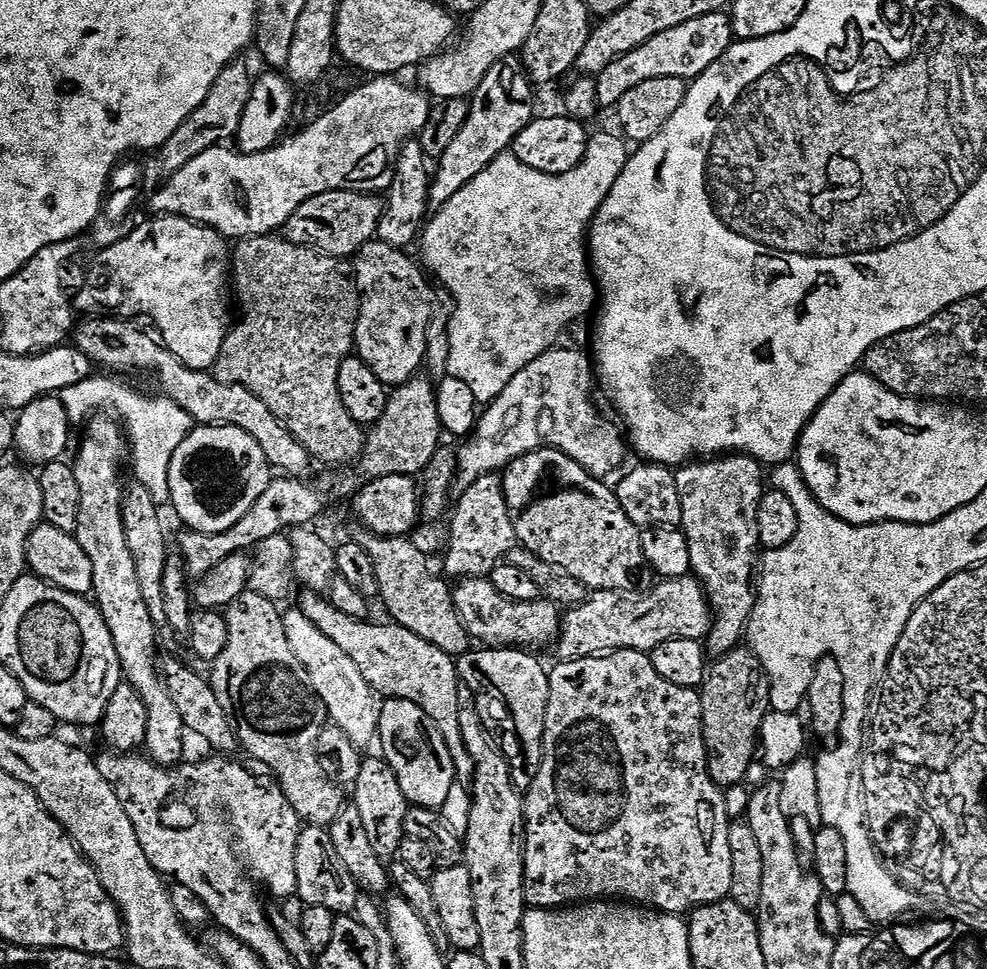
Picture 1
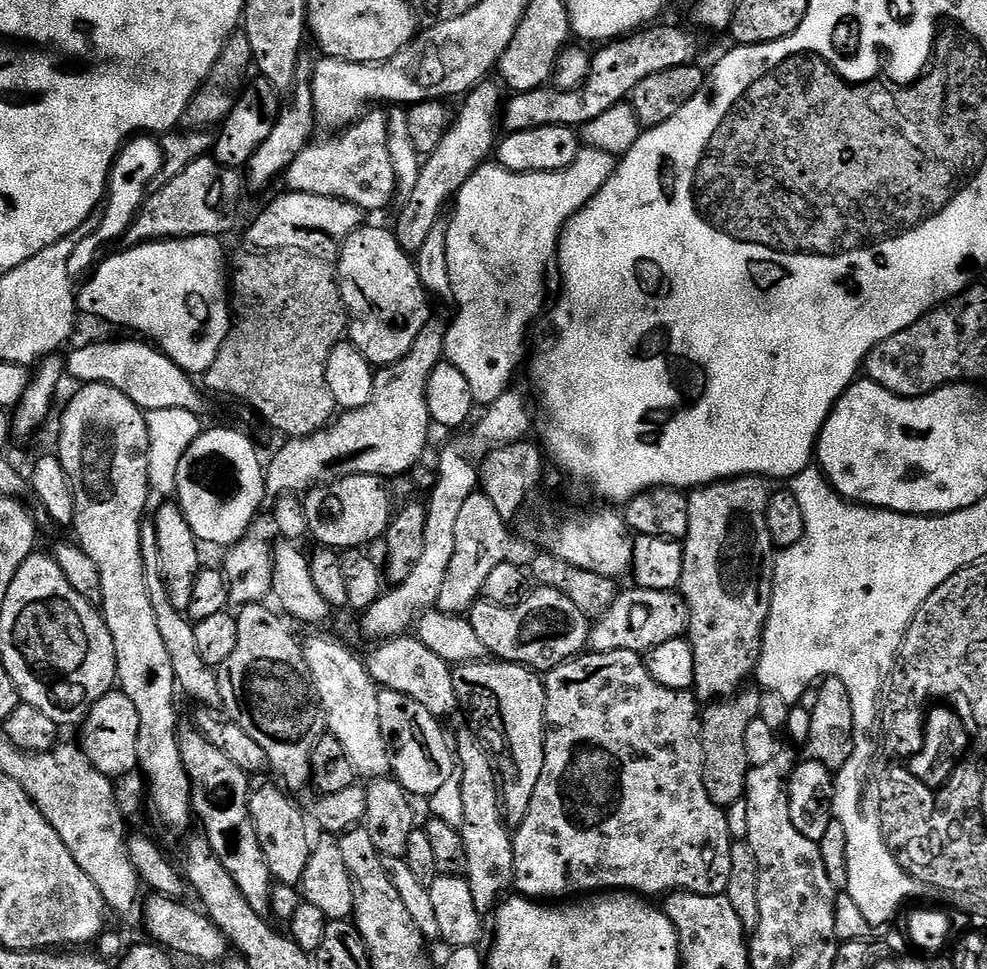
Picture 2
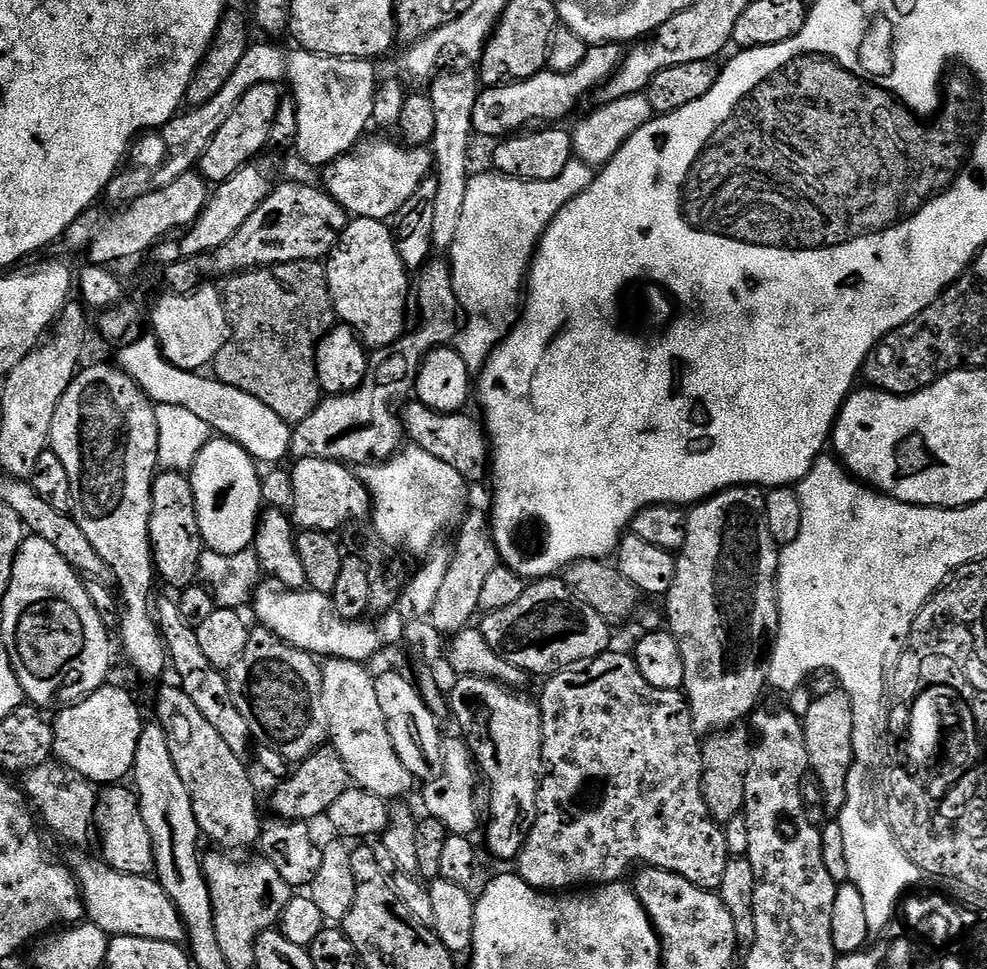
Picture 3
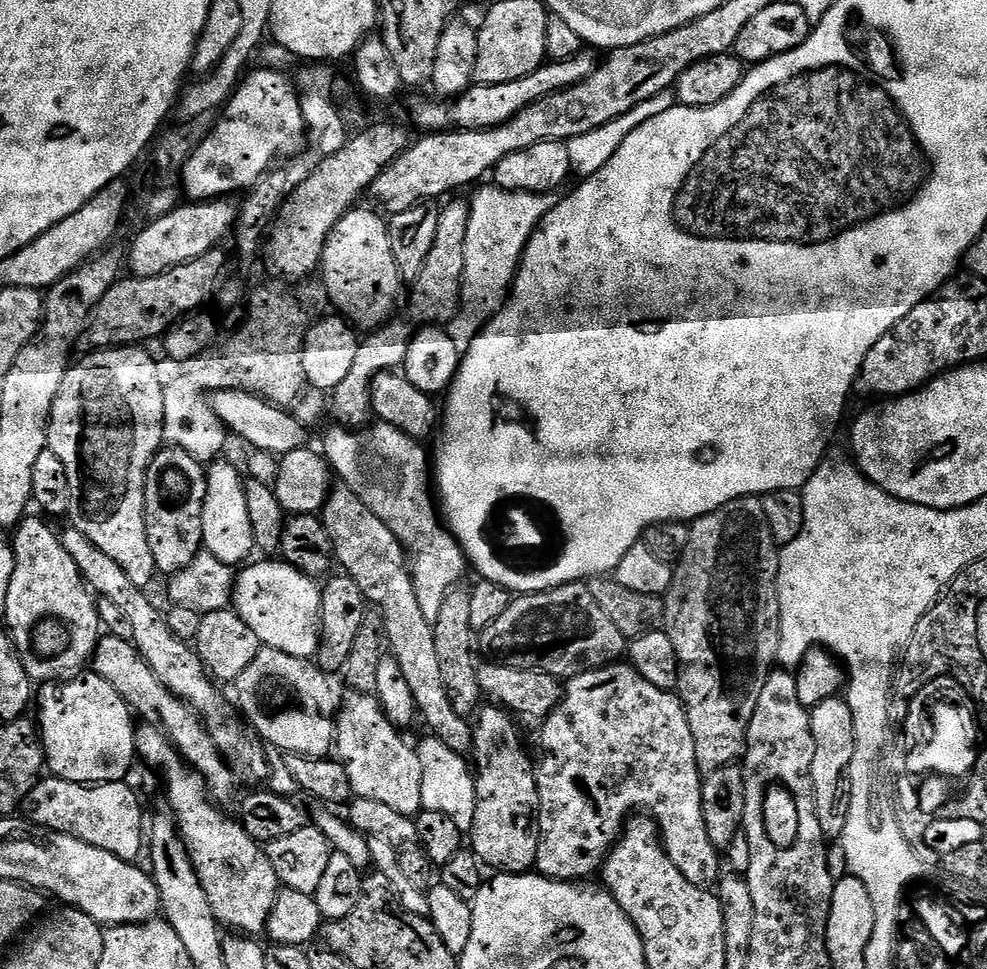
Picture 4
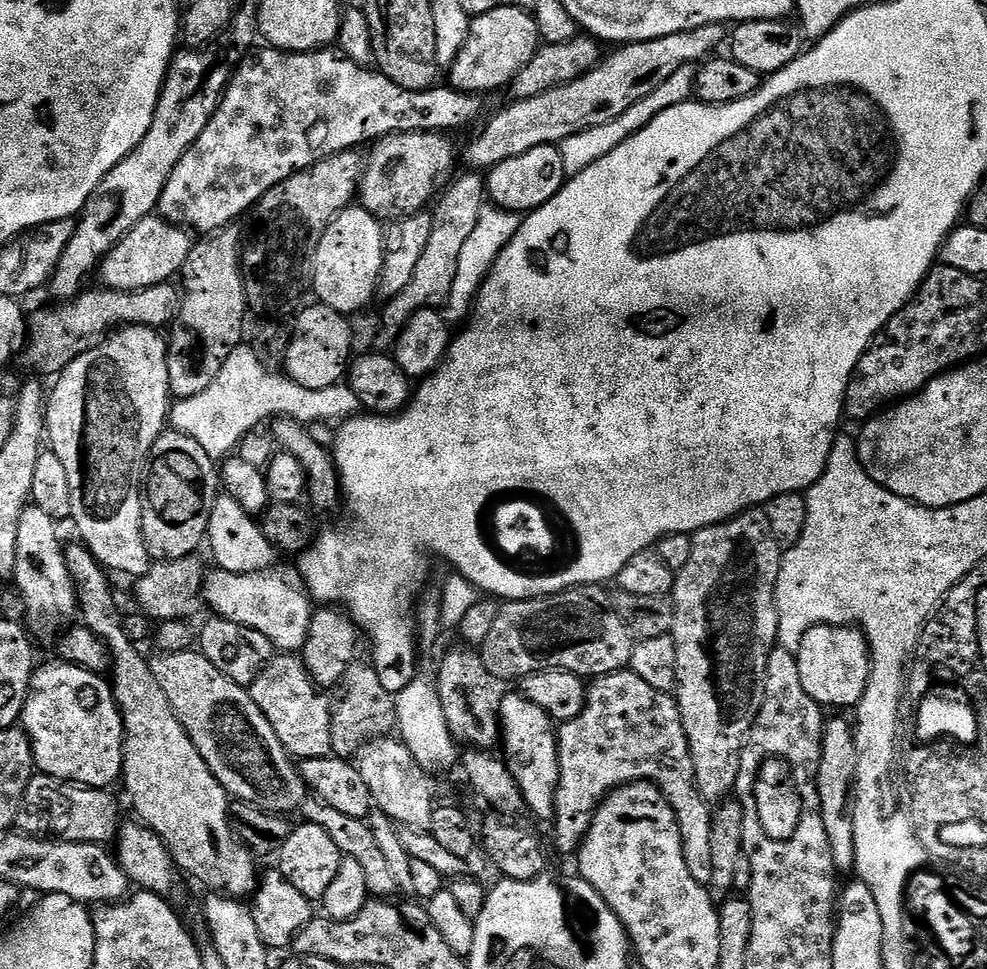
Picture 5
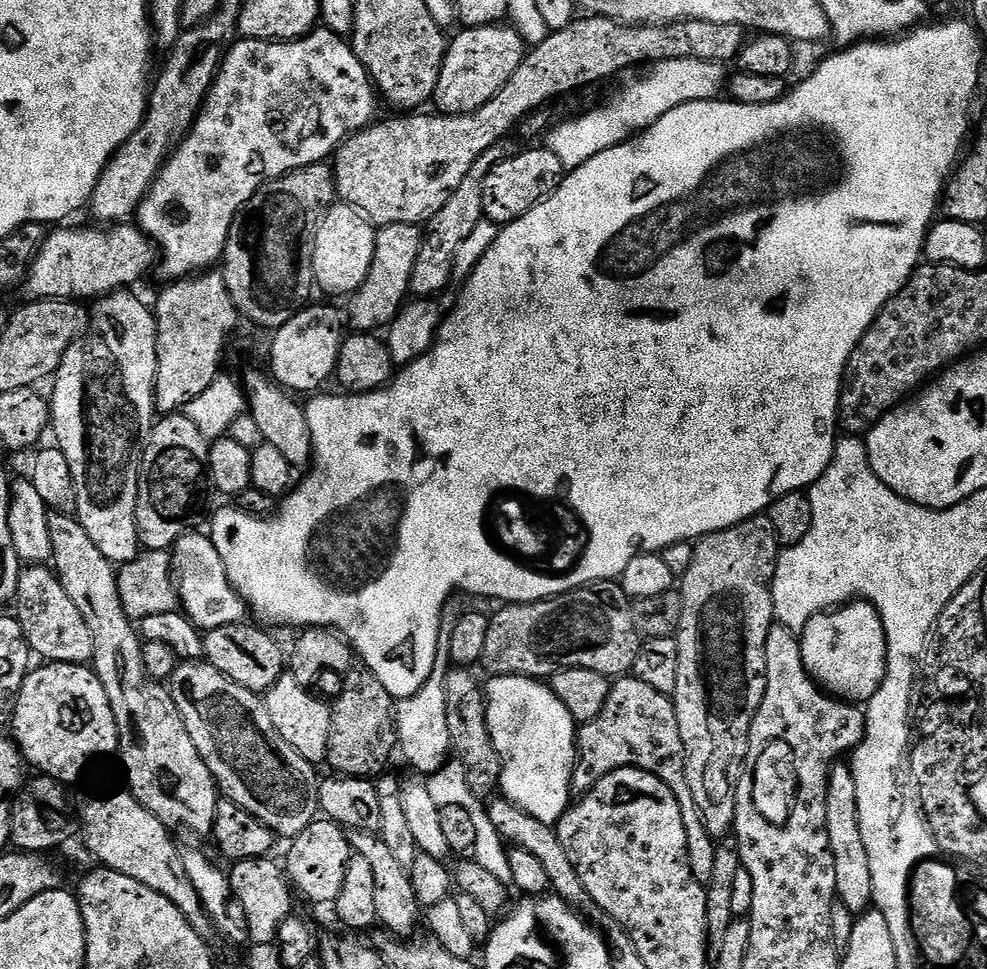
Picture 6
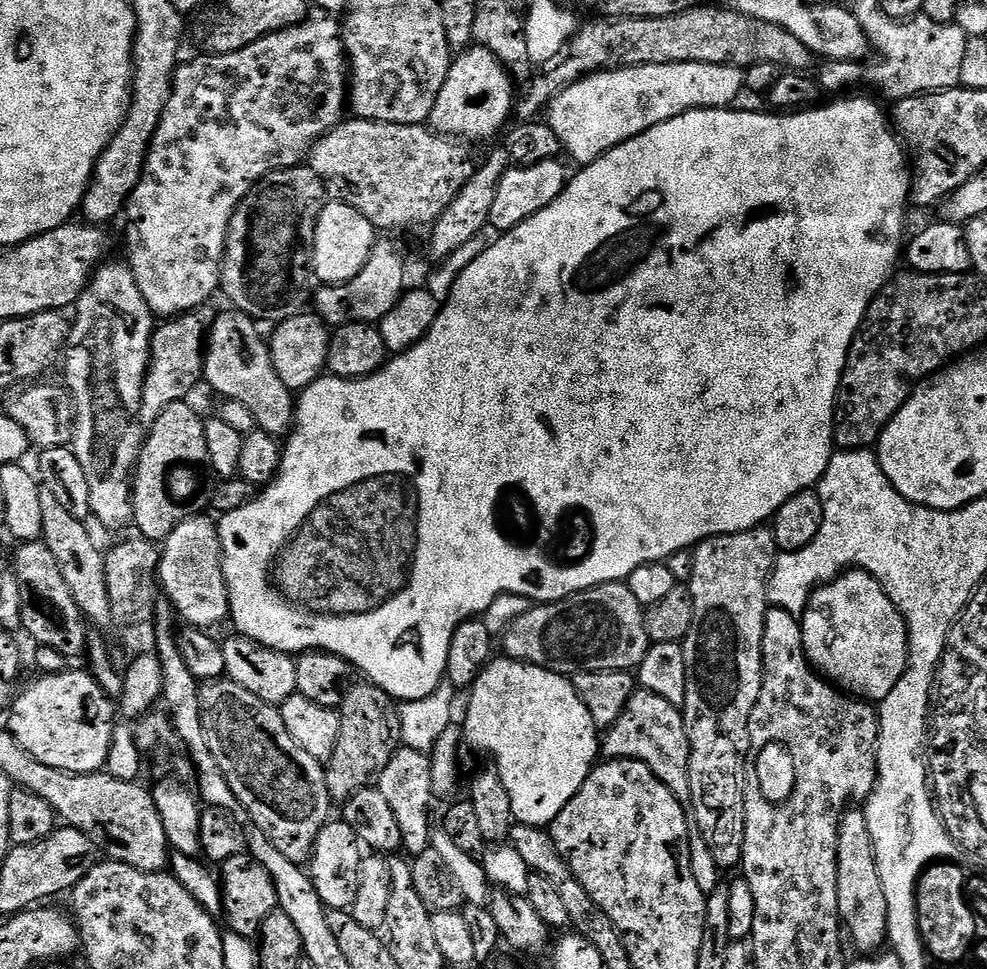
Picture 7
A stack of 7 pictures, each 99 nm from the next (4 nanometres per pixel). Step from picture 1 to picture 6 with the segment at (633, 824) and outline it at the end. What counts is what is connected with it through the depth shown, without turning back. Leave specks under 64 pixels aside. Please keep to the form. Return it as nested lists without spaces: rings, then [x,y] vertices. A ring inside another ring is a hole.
[[[632,674],[625,675],[612,684],[610,694],[606,698],[606,706],[602,710],[602,714],[598,714],[598,718],[594,718],[589,724],[579,725],[576,733],[576,768],[572,772],[573,793],[588,792],[599,780],[606,778],[606,774],[610,774],[619,768],[641,768],[658,778],[662,778],[662,782],[666,782],[672,787],[680,803],[682,818],[686,826],[692,877],[699,884],[708,885],[714,874],[714,854],[718,844],[706,830],[702,814],[696,808],[694,794],[690,794],[690,786],[684,777],[684,747],[682,746],[682,734],[678,730],[676,705],[669,697],[663,696],[658,690],[654,690],[654,686],[646,686],[646,682],[636,679],[635,675]]]

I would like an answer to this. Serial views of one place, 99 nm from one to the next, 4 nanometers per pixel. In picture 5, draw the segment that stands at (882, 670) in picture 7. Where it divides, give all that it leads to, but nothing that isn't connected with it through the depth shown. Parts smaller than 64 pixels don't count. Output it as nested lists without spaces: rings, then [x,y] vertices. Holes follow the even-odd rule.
[[[818,624],[805,634],[795,654],[802,690],[806,690],[821,708],[852,710],[862,702],[872,669],[872,656],[868,652],[868,640],[859,627]]]

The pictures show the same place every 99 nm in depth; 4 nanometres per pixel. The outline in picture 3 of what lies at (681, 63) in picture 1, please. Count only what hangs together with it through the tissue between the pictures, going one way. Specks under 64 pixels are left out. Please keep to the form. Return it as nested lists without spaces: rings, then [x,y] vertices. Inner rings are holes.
[[[619,43],[591,45],[582,58],[581,64],[569,72],[549,72],[534,74],[525,80],[514,80],[510,84],[499,84],[496,88],[485,87],[474,102],[472,131],[479,136],[507,138],[523,133],[536,125],[551,125],[564,119],[587,98],[604,87],[604,83],[618,70],[626,55]],[[621,48],[621,49],[620,49]],[[539,120],[541,120],[539,122]],[[537,123],[537,124],[536,124]]]

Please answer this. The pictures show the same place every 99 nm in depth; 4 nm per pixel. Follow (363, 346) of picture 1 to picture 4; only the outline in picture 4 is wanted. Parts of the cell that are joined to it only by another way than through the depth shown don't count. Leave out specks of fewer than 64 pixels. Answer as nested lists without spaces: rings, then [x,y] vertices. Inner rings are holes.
[[[363,206],[353,208],[332,227],[324,244],[322,283],[331,307],[360,330],[375,330],[388,323],[395,313],[392,311],[396,308],[402,285],[388,225],[385,217],[376,212],[367,212]]]

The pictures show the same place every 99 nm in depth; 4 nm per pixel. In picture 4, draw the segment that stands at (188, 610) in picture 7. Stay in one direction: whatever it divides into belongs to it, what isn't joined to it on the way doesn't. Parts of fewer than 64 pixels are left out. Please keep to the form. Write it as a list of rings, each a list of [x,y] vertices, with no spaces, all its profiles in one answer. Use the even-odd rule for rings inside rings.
[[[260,559],[264,560],[258,561],[257,564],[249,563],[235,573],[231,607],[240,615],[242,622],[246,622],[246,626],[250,626],[254,634],[258,634],[263,647],[282,650],[282,654],[294,654],[294,658],[312,660],[320,649],[321,585],[313,577],[303,576],[294,566],[284,563],[283,559]]]

